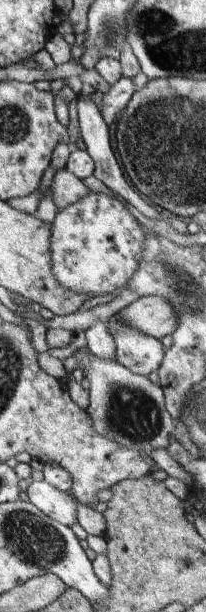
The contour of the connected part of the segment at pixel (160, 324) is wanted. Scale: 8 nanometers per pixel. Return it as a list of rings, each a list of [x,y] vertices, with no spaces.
[[[157,295],[136,299],[123,308],[117,317],[128,326],[157,339],[172,335],[178,326],[178,315],[172,303]]]

